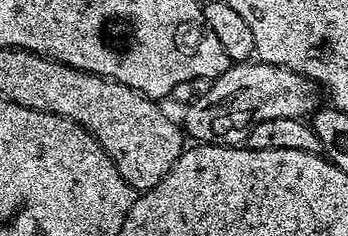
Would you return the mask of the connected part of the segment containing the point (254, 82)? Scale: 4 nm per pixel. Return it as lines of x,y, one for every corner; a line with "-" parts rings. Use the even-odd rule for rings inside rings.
260,60
235,62
212,79
205,95
198,95
184,107
183,130
194,143
207,146
240,146
245,141
245,131
259,120
283,120
284,118
308,119
319,109
319,87
310,78
292,74
282,66
272,66

